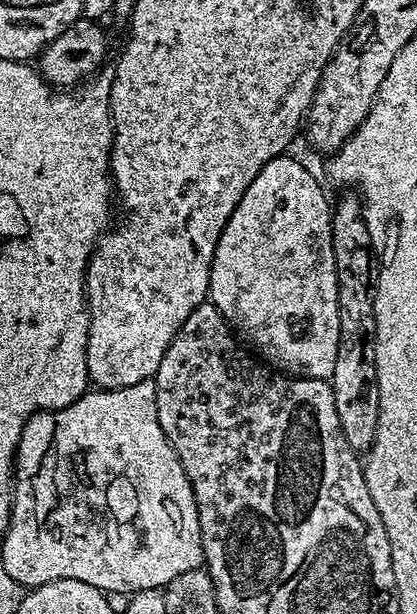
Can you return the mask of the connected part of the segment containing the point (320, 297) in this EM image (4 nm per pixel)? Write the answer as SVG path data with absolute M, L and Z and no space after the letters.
M282 155L275 159L271 159L262 167L259 171L259 175L255 175L251 187L247 187L243 199L239 199L239 203L235 207L231 219L227 219L227 227L223 227L221 238L215 247L213 263L209 267L208 300L225 316L226 321L231 323L232 328L236 330L242 338L245 336L246 339L254 345L252 348L256 350L270 366L276 367L278 370L284 371L289 375L329 379L332 378L333 372L335 371L335 355L339 351L341 332L339 331L337 272L335 271L335 255L333 254L332 226L333 214L331 212L331 201L325 198L325 193L321 190L320 183L309 174L307 166L300 165L293 157Z

